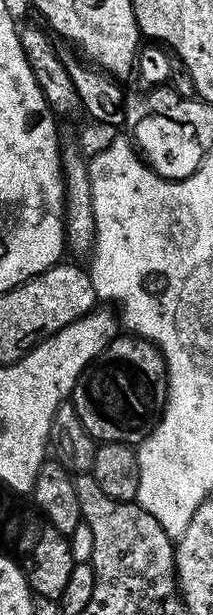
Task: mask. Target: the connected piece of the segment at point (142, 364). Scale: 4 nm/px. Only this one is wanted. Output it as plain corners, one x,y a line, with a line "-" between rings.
131,332
121,333
119,336
113,338
112,343
96,357
93,365
87,366
82,371
80,378
76,382
76,388
70,395
72,407
78,412
78,420
82,420
82,424
86,428
88,435
97,443
103,444
105,442
124,442
127,446
135,447
137,444
146,440
146,436
150,436
150,432
160,423
160,416
164,413
164,403
168,400
168,369
164,363
164,356
160,349
157,348
155,342
148,342
145,338
139,337

